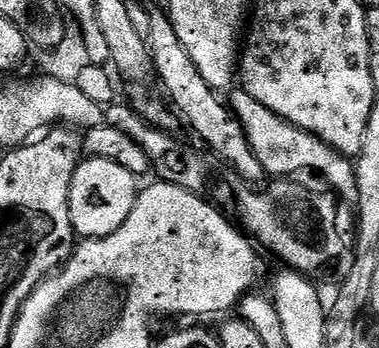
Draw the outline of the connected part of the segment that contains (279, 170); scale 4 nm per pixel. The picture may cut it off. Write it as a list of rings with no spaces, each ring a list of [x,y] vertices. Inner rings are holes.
[[[238,88],[230,96],[228,105],[240,120],[248,136],[248,144],[252,144],[252,152],[256,152],[256,160],[260,160],[267,175],[280,179],[301,175],[298,174],[301,170],[315,170],[326,177],[325,185],[333,190],[335,195],[342,197],[343,194],[350,200],[357,199],[358,172],[355,163],[347,155],[338,153],[312,132],[276,116],[272,108],[264,108],[264,104],[260,104],[260,100],[256,100],[256,96],[252,96],[248,91]]]

